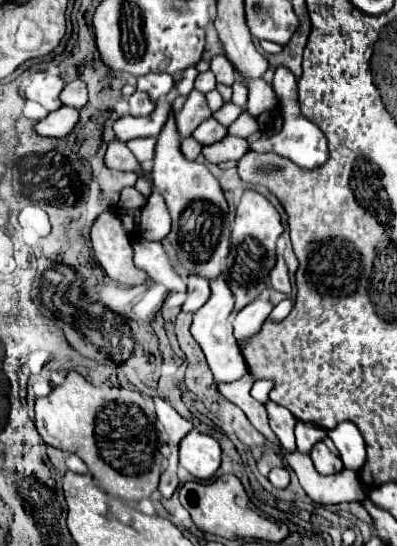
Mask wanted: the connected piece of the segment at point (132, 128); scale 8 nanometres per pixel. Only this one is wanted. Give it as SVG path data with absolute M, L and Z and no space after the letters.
M160 99L156 111L148 117L132 117L132 115L120 117L114 123L114 133L124 143L130 139L156 137L160 133L162 125L167 121L170 111L171 102L168 99Z

